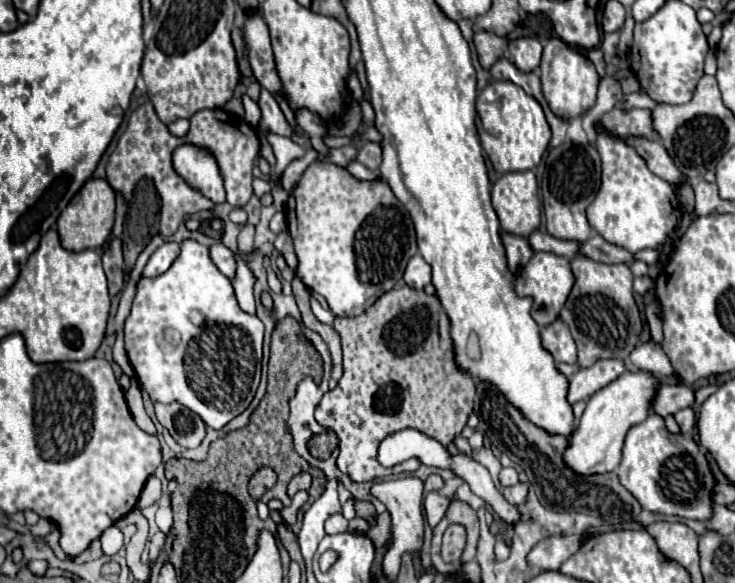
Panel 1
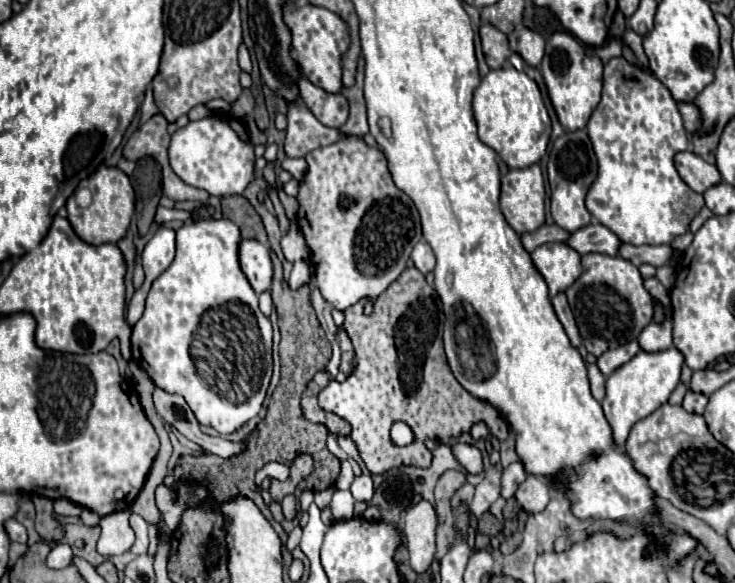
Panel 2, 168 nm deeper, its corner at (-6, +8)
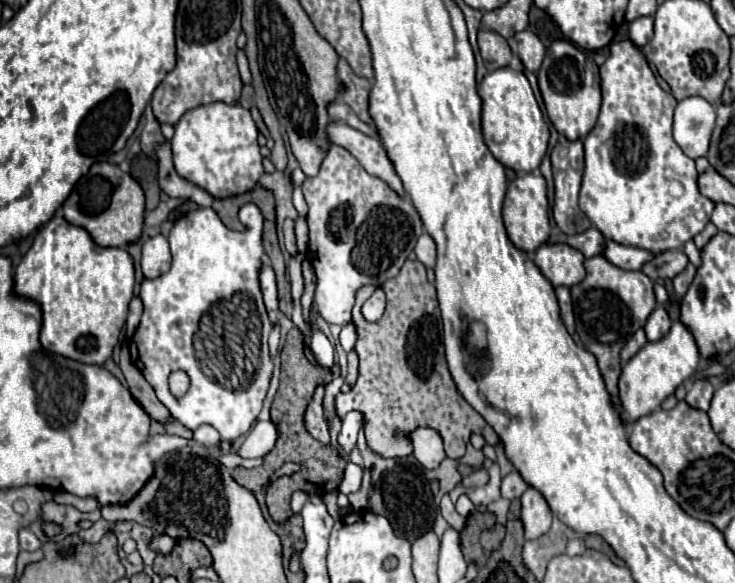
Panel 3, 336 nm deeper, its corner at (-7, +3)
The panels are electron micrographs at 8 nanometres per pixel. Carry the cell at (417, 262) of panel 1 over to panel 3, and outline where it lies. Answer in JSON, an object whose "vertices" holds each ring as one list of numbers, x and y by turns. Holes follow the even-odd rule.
{"vertices":[[428,233,420,235,414,251,416,251,418,261,424,263,424,267,434,267,434,263,436,263,436,243,432,241,432,237]]}

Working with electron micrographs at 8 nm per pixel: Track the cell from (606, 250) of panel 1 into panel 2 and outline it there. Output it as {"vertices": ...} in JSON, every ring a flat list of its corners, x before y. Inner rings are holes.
{"vertices":[[621,244,619,246,619,256,633,262,635,266,641,264,653,264,663,266,671,258,671,246,631,246,631,244]]}

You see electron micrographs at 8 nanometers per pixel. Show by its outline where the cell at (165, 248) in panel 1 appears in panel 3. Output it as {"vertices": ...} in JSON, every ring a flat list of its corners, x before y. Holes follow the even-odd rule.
{"vertices":[[156,235,150,241,144,243,142,247,142,273,146,279,160,277,170,269,172,257,170,257,170,247,168,239,164,235]]}

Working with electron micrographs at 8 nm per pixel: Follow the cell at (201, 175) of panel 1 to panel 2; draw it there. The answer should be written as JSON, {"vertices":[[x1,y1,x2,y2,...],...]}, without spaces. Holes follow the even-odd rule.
{"vertices":[[211,116,197,122,189,122,185,128,171,136,169,160,173,172,189,186,203,188,211,196,241,194,255,178,255,154,253,144,239,140,239,136,223,122,223,116]]}

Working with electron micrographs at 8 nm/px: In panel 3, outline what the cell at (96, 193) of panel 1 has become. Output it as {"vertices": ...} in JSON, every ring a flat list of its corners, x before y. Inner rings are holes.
{"vertices":[[100,161,74,185,68,199,62,203,64,219,68,223,86,229,100,247,128,247,142,235,144,225,144,191,142,187,124,173,118,165]]}

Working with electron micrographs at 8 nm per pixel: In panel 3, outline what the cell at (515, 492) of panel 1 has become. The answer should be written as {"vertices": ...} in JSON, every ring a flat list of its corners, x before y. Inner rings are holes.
{"vertices":[[528,487,522,495,520,521,524,525,526,539,542,537,552,525,552,511,550,511,546,499,540,495,540,491,536,491,534,487]]}

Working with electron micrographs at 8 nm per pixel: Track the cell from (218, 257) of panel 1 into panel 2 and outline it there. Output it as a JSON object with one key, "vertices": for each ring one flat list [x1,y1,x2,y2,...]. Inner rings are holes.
{"vertices":[[241,240,239,244,239,264,247,276,251,288,259,294,271,288,271,254,259,240]]}

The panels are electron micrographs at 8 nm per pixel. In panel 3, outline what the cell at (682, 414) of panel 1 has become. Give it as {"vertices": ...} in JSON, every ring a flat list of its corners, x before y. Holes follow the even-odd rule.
{"vertices":[[700,379,692,385,692,389,688,391,686,395,686,403,696,407,696,409,702,409,702,411,708,411,708,405,710,405,710,399,714,395,714,387,708,379]]}

